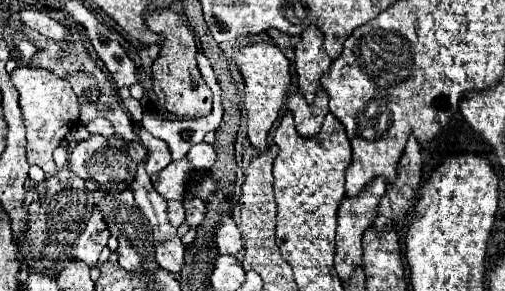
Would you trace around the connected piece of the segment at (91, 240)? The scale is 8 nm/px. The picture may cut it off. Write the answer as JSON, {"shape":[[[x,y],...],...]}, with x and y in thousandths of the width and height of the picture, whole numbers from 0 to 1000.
{"shape":[[[188,708],[188,715],[184,715],[184,735],[180,735],[180,749],[176,749],[176,763],[172,763],[168,797],[164,797],[160,818],[152,825],[149,887],[172,900],[176,914],[188,914],[192,893],[196,893],[200,859],[212,845],[216,811],[220,811],[220,804],[216,804],[212,763],[204,756],[204,735],[200,735],[196,708]]]}

